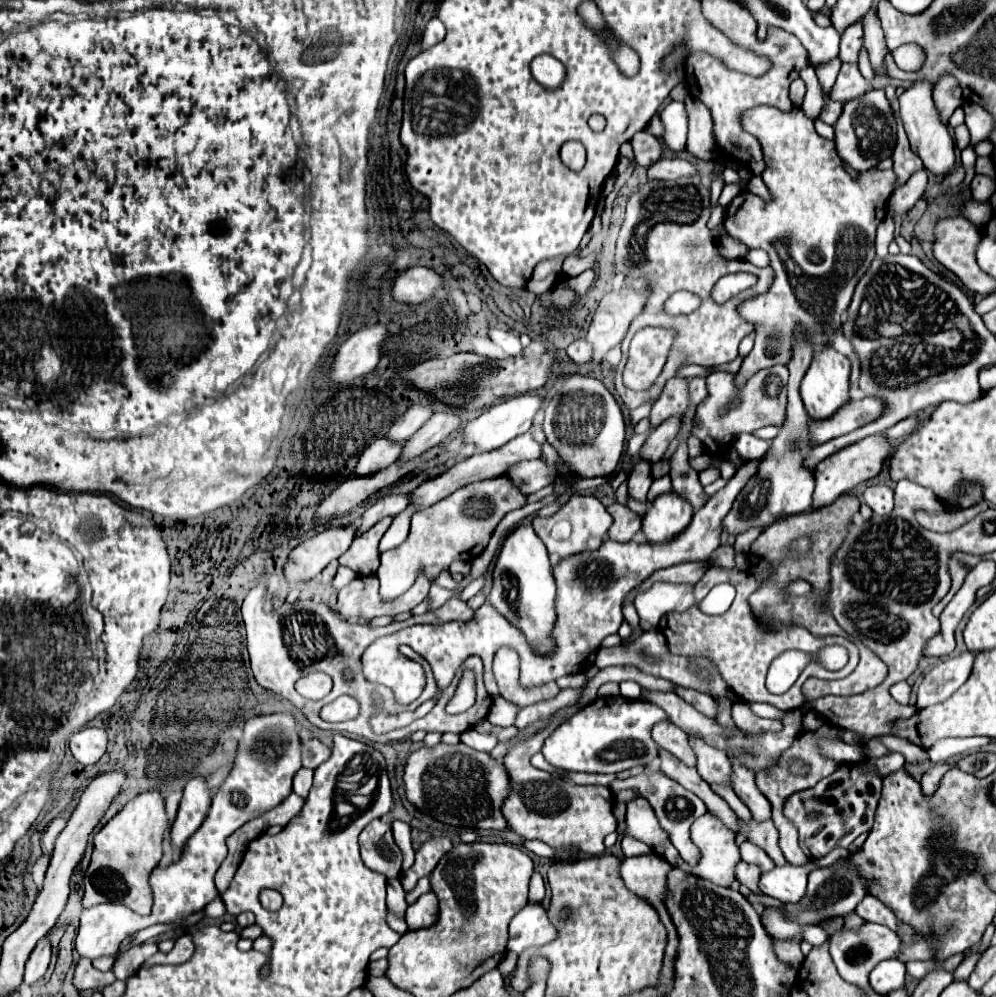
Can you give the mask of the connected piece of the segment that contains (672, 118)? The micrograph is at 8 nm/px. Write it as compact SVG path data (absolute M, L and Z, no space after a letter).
M672 101L664 107L664 145L668 145L672 151L684 151L686 149L686 135L688 135L688 113L684 109L684 103Z

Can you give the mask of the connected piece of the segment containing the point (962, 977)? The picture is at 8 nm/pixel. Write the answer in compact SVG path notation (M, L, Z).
M972 955L972 957L964 959L964 961L958 965L958 969L954 971L954 979L956 979L956 981L966 981L966 979L970 977L970 973L972 973L978 957L980 957L980 955Z

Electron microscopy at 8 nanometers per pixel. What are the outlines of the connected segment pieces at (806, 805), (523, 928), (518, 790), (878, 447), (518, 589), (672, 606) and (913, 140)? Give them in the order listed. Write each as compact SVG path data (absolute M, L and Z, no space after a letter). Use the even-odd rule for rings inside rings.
M842 763L816 787L794 793L784 807L784 815L800 831L800 849L810 859L822 859L836 847L848 847L858 835L868 833L874 823L876 805L882 791L882 777L872 763Z
M528 903L510 921L508 949L520 955L524 949L548 945L556 939L556 935L558 931L552 927L546 915L546 907L542 903Z
M554 717L548 727L536 731L528 739L510 745L504 765L512 777L512 793L502 805L508 825L524 839L538 839L556 851L556 861L568 863L580 857L594 857L606 851L604 837L616 831L618 823L612 815L615 797L610 788L598 785L572 785L568 779L552 779L550 773L530 765L530 757L540 751L546 735L552 733L564 717Z
M870 435L858 443L852 443L836 453L832 453L830 457L822 459L816 467L814 467L814 477L816 477L816 491L814 491L814 505L812 507L826 507L832 501L836 501L840 495L850 493L856 485L876 477L886 459L892 455L892 443L888 437L884 435Z
M522 523L506 537L494 567L494 585L488 601L500 615L504 615L524 633L540 657L554 655L556 643L552 643L552 627L556 621L556 583L548 561L548 551L530 523Z
M654 583L646 593L636 595L634 607L640 615L642 631L652 631L658 627L658 621L664 613L686 611L694 605L692 585L682 583Z
M916 81L910 89L906 89L900 95L900 117L904 121L904 129L910 139L910 147L922 159L924 167L936 177L946 177L954 169L954 163L956 163L954 141L952 141L946 125L938 117L938 111L932 101L932 85L928 81Z

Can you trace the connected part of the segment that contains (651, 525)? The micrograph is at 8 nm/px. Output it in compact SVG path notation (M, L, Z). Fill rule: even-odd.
M668 493L650 503L642 521L642 533L652 545L668 543L676 535L680 535L690 521L692 505L688 505L680 495Z

